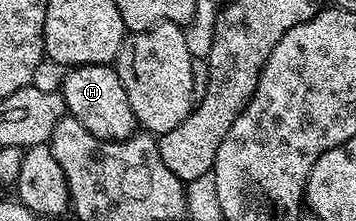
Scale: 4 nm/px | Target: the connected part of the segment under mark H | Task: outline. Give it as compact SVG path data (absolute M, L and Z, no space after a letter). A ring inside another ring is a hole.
M106 63L82 65L71 68L65 75L68 76L64 79L62 94L67 114L86 125L86 129L90 129L94 137L122 141L137 134L134 109L130 109L130 97L126 97L126 89L122 89L120 72L115 66Z

